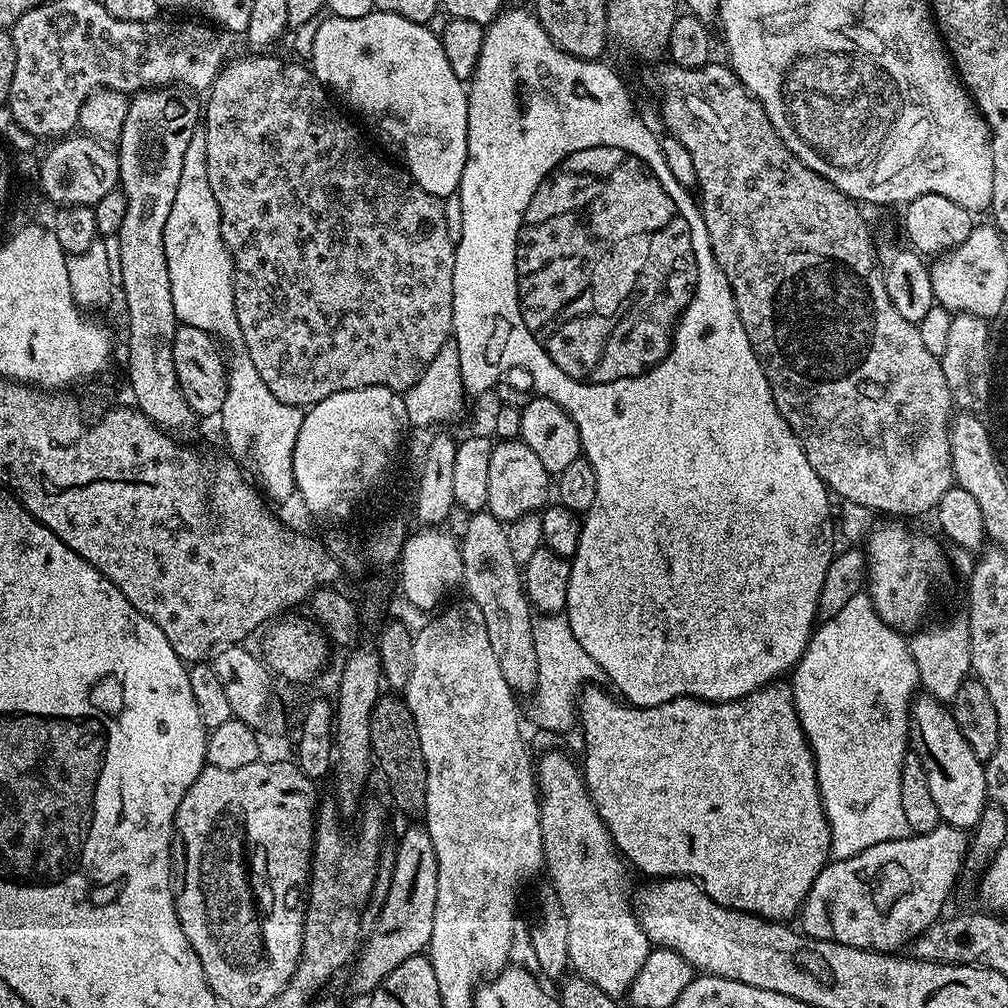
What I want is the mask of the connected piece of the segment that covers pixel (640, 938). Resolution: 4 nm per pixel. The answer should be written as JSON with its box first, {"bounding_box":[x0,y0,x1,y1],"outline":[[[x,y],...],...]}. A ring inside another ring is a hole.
{"bounding_box":[534,752,650,998],"outline":[[[548,752],[534,764],[534,775],[540,797],[540,825],[544,843],[544,868],[550,879],[550,886],[566,910],[566,927],[570,954],[568,959],[575,975],[584,976],[598,990],[607,996],[620,998],[632,986],[632,979],[642,970],[650,945],[632,907],[630,888],[628,892],[628,872],[625,861],[618,855],[616,843],[612,841],[608,827],[602,822],[594,802],[588,796],[581,769],[564,752]]]}

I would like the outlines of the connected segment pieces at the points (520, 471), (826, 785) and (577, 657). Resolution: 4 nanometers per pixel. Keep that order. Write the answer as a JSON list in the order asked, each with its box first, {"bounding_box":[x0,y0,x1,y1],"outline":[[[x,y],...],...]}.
[{"bounding_box":[487,440,550,522],"outline":[[[502,440],[492,445],[490,454],[490,498],[487,511],[494,514],[501,522],[511,522],[524,515],[539,513],[549,503],[548,480],[550,473],[546,466],[526,446],[523,440]]]},{"bounding_box":[790,594,920,860],"outline":[[[857,594],[850,597],[846,602],[846,606],[842,606],[838,610],[838,614],[827,617],[823,622],[824,625],[821,623],[813,631],[812,637],[808,639],[808,645],[802,654],[802,658],[797,662],[796,667],[792,669],[790,687],[792,701],[796,707],[800,725],[806,734],[808,744],[812,747],[812,757],[816,763],[816,781],[818,782],[824,813],[830,826],[831,855],[837,860],[845,860],[854,854],[862,854],[862,850],[870,850],[870,846],[878,846],[878,842],[900,840],[909,835],[910,829],[906,822],[906,814],[902,810],[902,762],[906,753],[910,751],[910,709],[918,692],[920,678],[905,633],[891,628],[878,616],[878,612],[876,612],[868,595]]]},{"bounding_box":[531,615,601,732],"outline":[[[541,615],[533,623],[532,633],[534,654],[538,656],[538,682],[531,697],[532,720],[548,732],[568,732],[578,720],[578,697],[585,686],[601,679],[600,667],[594,658],[590,658],[590,654],[586,654],[586,650],[582,650],[563,615]]]}]

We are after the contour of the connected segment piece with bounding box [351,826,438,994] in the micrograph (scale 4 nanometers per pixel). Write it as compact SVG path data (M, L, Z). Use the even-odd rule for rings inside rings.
M427 827L408 828L400 836L400 845L394 848L396 864L390 892L378 922L371 925L354 960L352 988L356 992L371 994L384 981L386 974L411 956L419 956L430 942L434 930L434 902L438 902L438 862L430 842Z

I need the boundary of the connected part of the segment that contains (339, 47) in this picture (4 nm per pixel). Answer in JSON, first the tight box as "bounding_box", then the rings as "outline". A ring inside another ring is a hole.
{"bounding_box":[310,10,468,198],"outline":[[[375,10],[370,14],[366,14],[366,18],[338,18],[337,16],[329,15],[327,18],[321,19],[318,34],[314,34],[310,67],[312,73],[316,75],[316,79],[325,88],[335,93],[337,97],[340,95],[354,111],[360,112],[361,118],[366,123],[373,124],[376,127],[377,134],[394,151],[400,152],[401,158],[404,159],[402,161],[403,167],[410,173],[412,180],[418,182],[418,186],[422,186],[422,190],[441,198],[449,198],[448,196],[455,197],[460,191],[462,170],[466,166],[466,158],[468,157],[468,90],[465,81],[460,80],[458,74],[454,74],[454,70],[450,67],[450,61],[446,59],[446,50],[442,50],[439,35],[435,31],[432,33],[430,29],[431,27],[428,24],[410,22],[406,18],[398,18],[398,14]]]}

